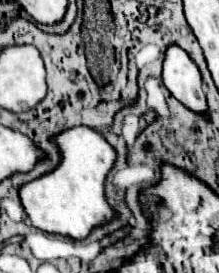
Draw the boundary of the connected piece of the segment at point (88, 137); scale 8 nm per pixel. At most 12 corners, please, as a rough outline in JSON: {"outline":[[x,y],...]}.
{"outline":[[96,129],[62,131],[62,163],[20,187],[36,229],[82,241],[118,217],[118,155]]}

